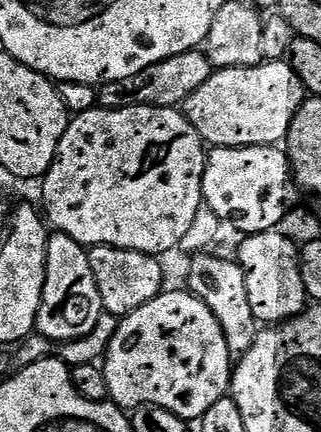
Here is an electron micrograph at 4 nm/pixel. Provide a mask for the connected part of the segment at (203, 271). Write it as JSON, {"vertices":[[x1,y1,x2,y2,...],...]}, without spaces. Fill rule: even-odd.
{"vertices":[[195,254,190,257,191,269,187,272,186,287,194,296,201,298,209,310,213,310,229,350,233,354,242,354,253,346,257,331,257,321,249,306,249,294,245,294,245,274,234,259,222,260,219,256,211,255,215,254]]}

